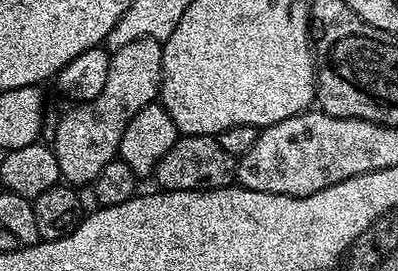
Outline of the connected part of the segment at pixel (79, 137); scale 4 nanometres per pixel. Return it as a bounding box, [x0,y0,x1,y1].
[51,39,163,185]

